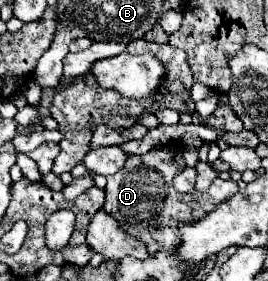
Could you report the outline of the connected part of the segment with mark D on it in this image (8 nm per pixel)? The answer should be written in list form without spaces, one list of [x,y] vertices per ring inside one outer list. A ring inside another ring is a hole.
[[[168,144],[168,146],[156,146],[144,156],[130,154],[128,164],[124,164],[122,172],[116,172],[108,178],[106,184],[106,202],[104,212],[112,216],[122,228],[128,230],[130,236],[136,236],[142,240],[148,248],[148,252],[154,256],[154,252],[160,250],[174,250],[180,246],[180,222],[198,222],[208,212],[212,212],[218,204],[232,198],[238,192],[238,184],[232,180],[216,178],[216,192],[192,192],[182,194],[174,190],[174,176],[178,176],[186,168],[184,156],[182,156],[182,144]]]

